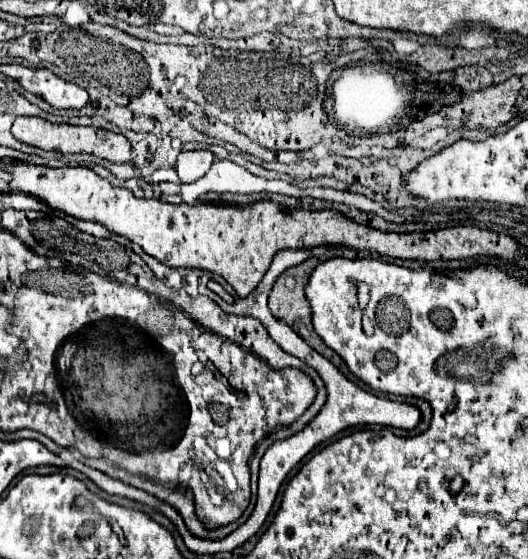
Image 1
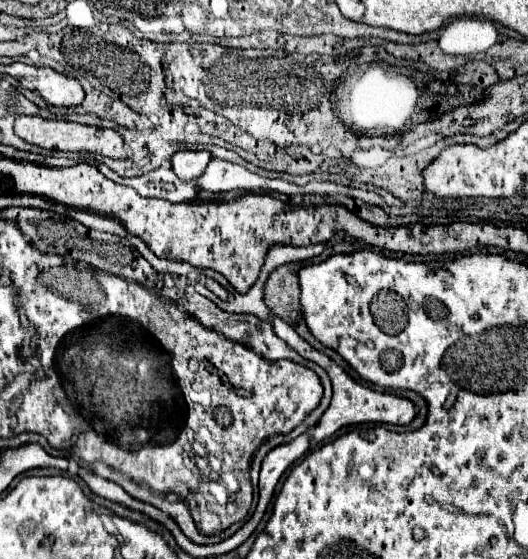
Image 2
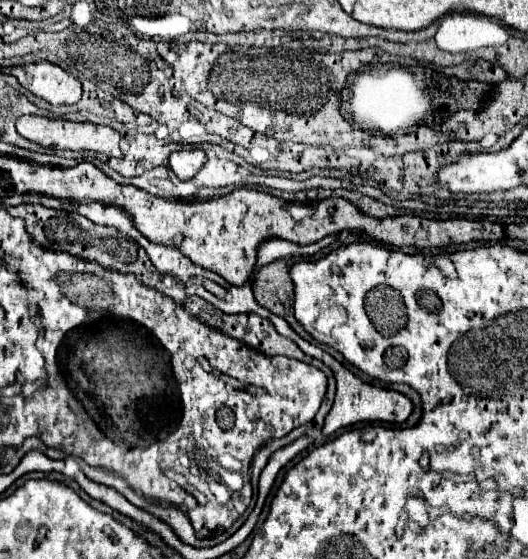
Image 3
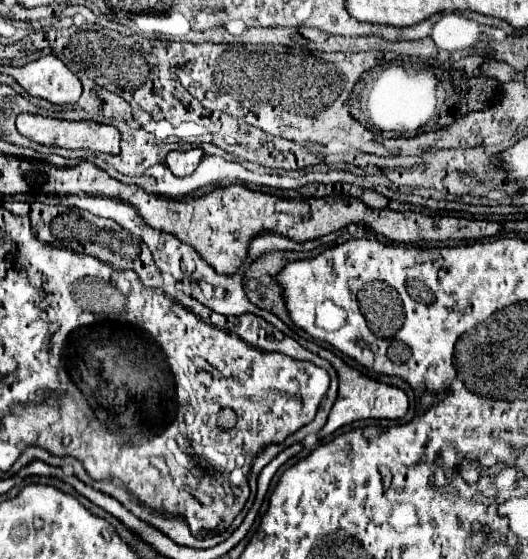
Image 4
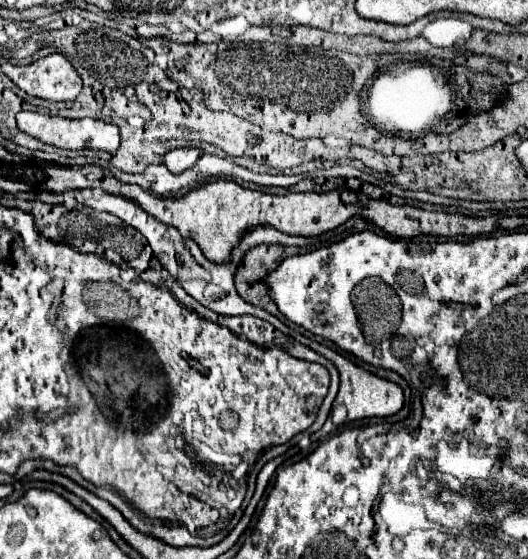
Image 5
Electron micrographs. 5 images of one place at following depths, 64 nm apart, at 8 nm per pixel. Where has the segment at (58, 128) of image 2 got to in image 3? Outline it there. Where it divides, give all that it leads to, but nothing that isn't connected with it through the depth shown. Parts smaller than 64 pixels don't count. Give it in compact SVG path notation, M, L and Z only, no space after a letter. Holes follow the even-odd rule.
M20 116L16 120L16 130L24 138L44 146L44 148L60 148L60 150L94 150L108 156L122 156L120 152L120 134L108 126L98 126L92 122L66 122L66 120L52 120L42 116Z

